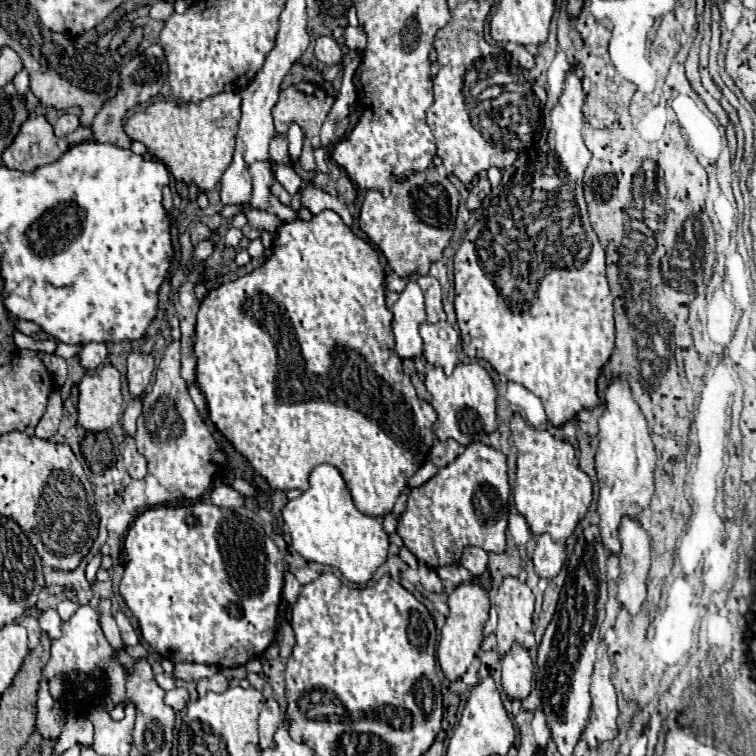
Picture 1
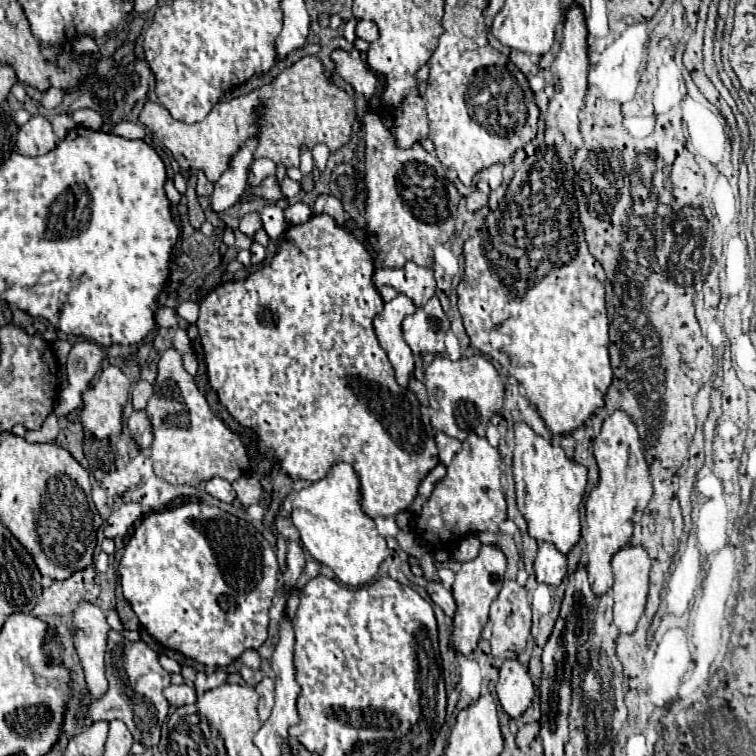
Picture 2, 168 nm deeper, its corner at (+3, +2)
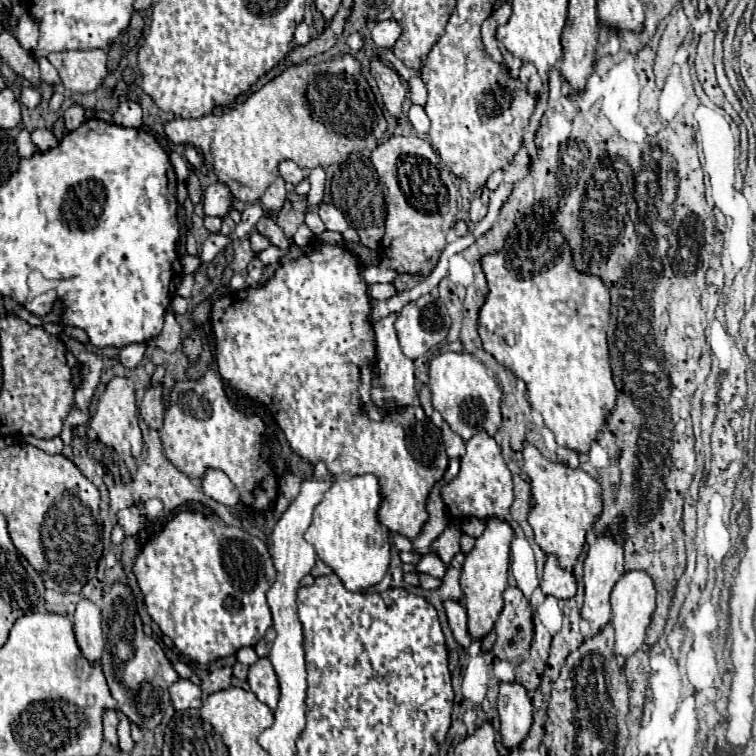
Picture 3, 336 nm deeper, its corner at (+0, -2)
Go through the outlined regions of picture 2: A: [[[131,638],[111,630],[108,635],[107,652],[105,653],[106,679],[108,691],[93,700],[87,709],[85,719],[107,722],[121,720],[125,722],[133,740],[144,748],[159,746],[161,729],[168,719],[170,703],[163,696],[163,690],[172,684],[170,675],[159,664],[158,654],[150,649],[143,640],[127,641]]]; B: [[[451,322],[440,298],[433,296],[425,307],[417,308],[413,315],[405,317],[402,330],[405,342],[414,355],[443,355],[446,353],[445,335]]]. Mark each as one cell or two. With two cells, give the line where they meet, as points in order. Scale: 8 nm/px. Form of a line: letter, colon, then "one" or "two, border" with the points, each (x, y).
A: one
B: one

